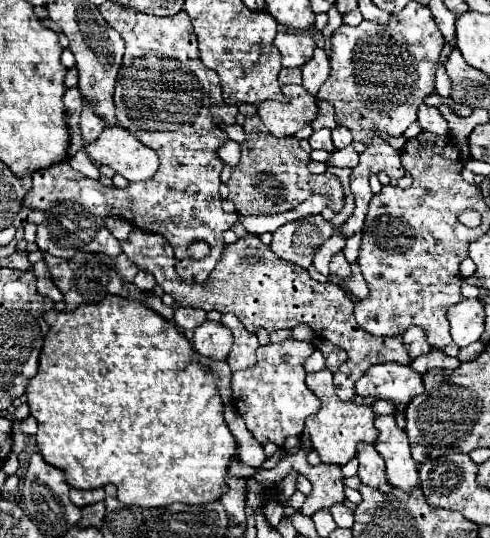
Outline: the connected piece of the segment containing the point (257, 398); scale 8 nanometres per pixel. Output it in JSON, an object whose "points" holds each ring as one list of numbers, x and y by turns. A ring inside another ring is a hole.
{"points":[[283,340,277,344,267,344,257,350,257,364,251,370,237,370,231,376,233,402,237,412,247,424,247,430,255,440,265,446,267,442,285,446,289,436,301,436,305,418,319,412,319,398,305,384,305,360,315,352,311,342]]}

